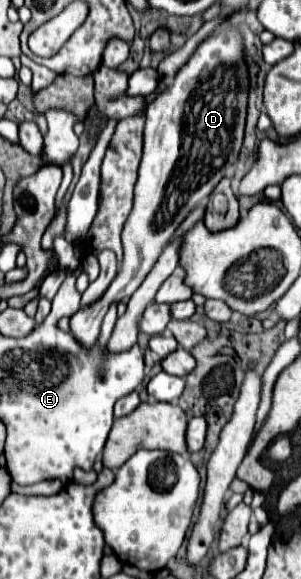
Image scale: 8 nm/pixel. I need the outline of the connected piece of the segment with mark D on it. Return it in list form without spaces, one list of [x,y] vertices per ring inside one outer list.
[[[224,28],[208,36],[190,56],[190,60],[178,70],[174,82],[162,88],[158,96],[148,104],[146,128],[144,128],[144,156],[134,190],[134,208],[122,230],[122,244],[124,244],[122,266],[118,270],[118,276],[106,290],[106,294],[96,304],[78,310],[70,318],[70,334],[86,350],[90,350],[96,344],[100,334],[100,324],[104,314],[108,312],[110,302],[126,300],[138,290],[138,286],[142,284],[142,280],[158,260],[160,252],[164,250],[164,246],[172,240],[178,226],[186,220],[186,216],[202,198],[210,196],[214,186],[226,176],[226,166],[228,168],[234,166],[244,142],[248,96],[250,96],[250,70],[246,62],[244,36],[238,28]]]

